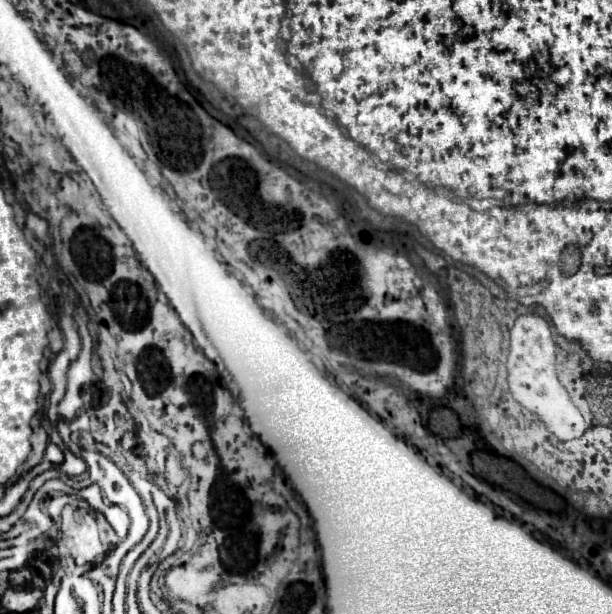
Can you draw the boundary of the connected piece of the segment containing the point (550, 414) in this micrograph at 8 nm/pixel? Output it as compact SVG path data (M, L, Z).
M538 314L518 316L514 326L510 328L510 354L506 362L510 392L524 408L538 414L552 434L556 434L560 440L572 440L584 434L586 424L578 408L570 402L568 392L558 382L554 372L554 360L556 346L546 318Z

